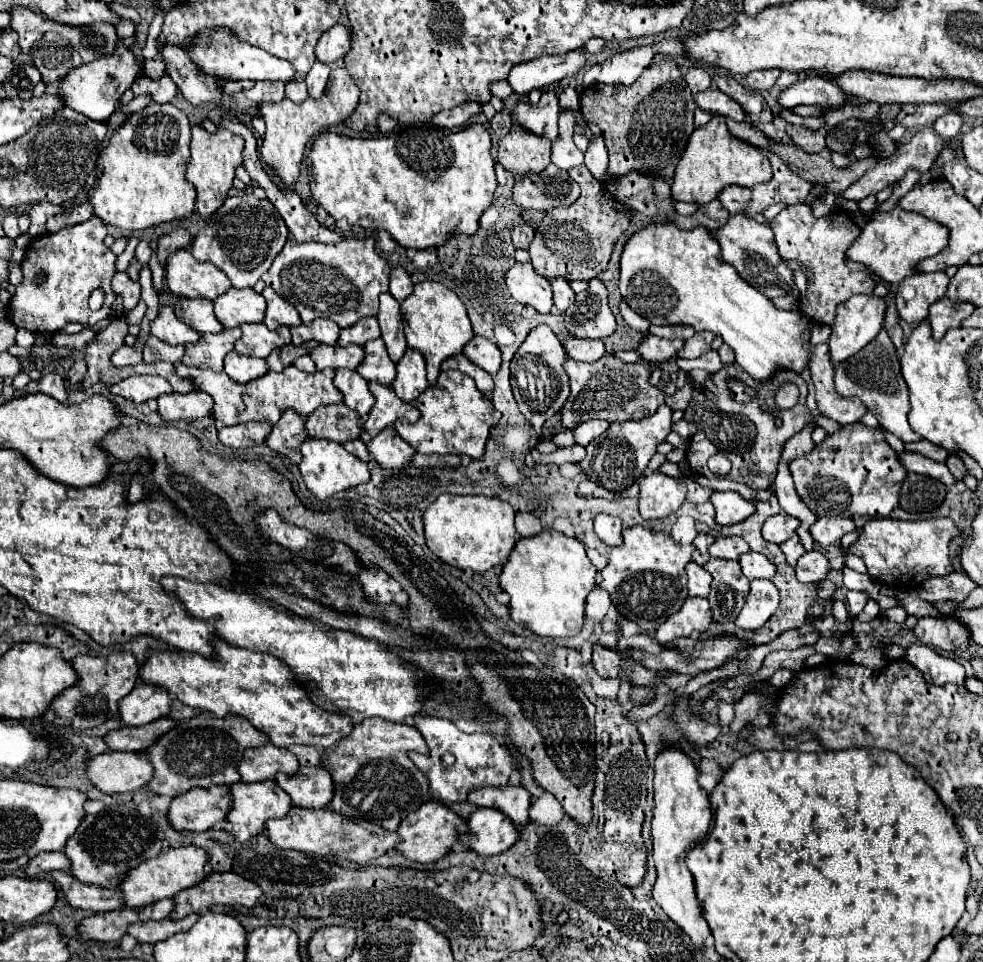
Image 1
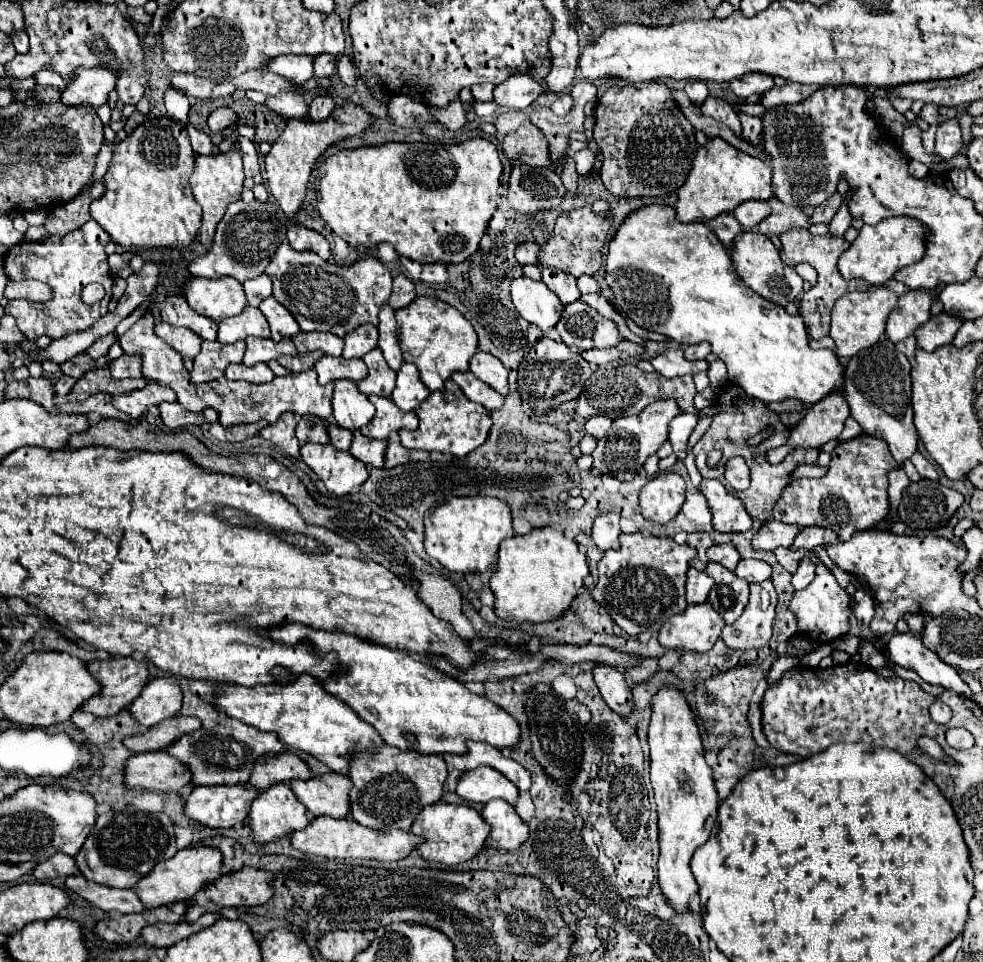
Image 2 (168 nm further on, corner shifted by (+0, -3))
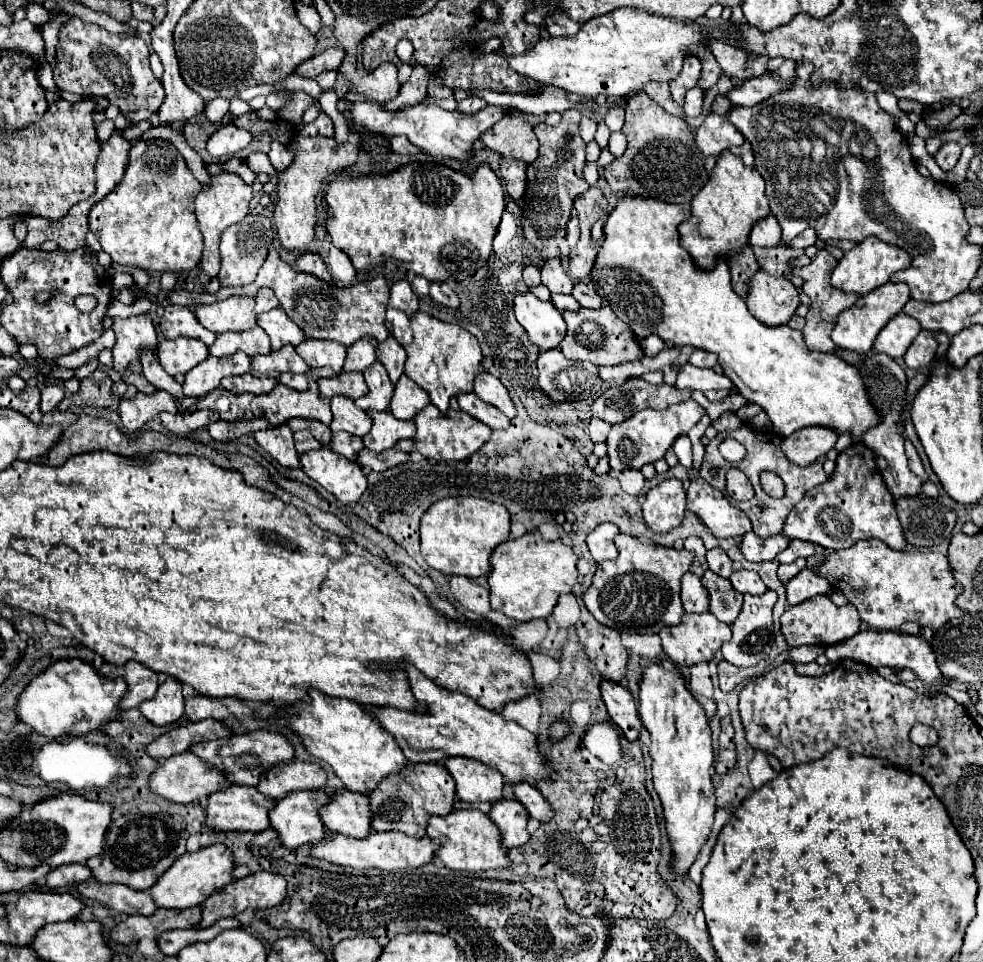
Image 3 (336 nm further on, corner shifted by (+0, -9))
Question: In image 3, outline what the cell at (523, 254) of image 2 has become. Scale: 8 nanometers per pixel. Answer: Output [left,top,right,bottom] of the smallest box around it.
[523,262,541,286]

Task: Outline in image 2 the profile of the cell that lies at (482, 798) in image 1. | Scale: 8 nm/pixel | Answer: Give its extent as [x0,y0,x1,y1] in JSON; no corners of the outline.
[455,766,519,804]

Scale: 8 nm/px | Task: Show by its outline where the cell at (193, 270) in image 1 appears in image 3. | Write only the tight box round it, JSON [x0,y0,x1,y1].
[195,296,257,334]

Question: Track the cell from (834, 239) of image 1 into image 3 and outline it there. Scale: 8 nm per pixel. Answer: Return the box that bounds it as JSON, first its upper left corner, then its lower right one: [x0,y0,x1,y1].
[793,250,857,354]

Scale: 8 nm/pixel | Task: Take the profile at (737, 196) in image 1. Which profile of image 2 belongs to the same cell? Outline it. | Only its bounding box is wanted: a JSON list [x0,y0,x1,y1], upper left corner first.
[733,200,769,230]

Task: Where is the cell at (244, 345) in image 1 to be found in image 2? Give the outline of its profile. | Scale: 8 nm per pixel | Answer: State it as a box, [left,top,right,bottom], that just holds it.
[243,338,297,366]

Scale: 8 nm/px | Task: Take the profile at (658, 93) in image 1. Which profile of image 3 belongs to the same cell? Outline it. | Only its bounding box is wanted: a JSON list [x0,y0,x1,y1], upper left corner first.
[603,92,709,204]

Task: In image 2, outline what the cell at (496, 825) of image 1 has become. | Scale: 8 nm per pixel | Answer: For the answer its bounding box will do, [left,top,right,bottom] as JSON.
[481,800,529,850]

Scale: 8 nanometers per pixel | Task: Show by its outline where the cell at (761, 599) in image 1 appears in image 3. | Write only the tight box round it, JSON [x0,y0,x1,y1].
[721,590,777,666]

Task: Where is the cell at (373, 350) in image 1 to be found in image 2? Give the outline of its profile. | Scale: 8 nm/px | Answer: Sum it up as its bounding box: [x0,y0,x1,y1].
[357,348,395,398]

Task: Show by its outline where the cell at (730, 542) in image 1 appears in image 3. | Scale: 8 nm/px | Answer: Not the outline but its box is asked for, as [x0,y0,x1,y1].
[707,548,733,578]

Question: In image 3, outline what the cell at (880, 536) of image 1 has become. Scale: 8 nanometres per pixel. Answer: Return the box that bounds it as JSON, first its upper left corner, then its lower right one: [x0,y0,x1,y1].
[813,540,963,630]

